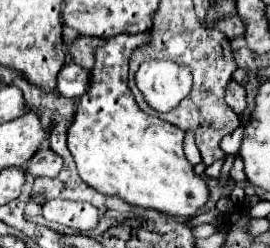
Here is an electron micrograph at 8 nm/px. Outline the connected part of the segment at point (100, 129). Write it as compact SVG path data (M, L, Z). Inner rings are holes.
M148 32L134 36L118 34L114 38L108 38L104 46L96 48L88 90L80 96L80 104L76 104L74 122L68 130L68 150L74 156L80 178L88 186L102 190L102 194L118 194L134 206L160 210L178 218L192 218L206 204L208 186L202 176L196 176L192 172L192 164L184 156L184 132L166 120L144 114L128 88L128 58L136 48L148 42L148 36Z

